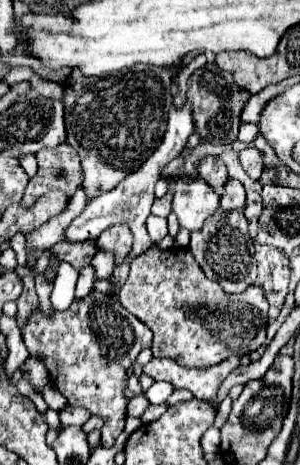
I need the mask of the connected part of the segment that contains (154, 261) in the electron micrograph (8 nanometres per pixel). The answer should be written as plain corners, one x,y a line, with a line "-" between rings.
154,247
150,249
150,253
136,257
126,283
118,293
118,301
154,333
154,341
150,347
152,357
168,357
184,367
212,367
224,361
226,357
242,357
246,353
252,353
260,349
266,341
268,301
262,289
250,285
242,293
226,293
216,281
210,281
204,275
190,249
184,247
172,247
168,251
160,251
158,247

